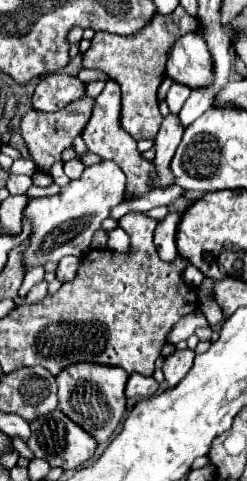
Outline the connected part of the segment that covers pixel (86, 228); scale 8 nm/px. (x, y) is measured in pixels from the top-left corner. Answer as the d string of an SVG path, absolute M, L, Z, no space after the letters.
M100 161L98 165L86 167L82 177L60 187L56 195L32 199L24 215L30 221L30 249L26 249L26 267L44 265L48 261L60 261L66 255L84 257L90 251L90 241L102 221L108 219L110 209L124 201L126 175L114 161Z

